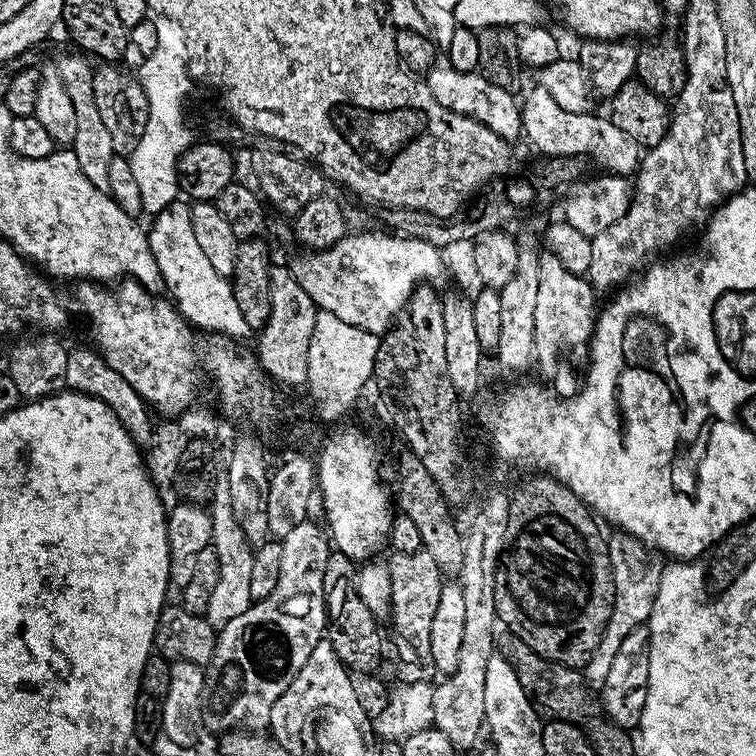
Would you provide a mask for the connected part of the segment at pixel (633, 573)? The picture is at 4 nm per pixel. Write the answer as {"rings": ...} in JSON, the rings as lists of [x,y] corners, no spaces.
{"rings":[[[616,530],[613,533],[613,536],[607,537],[607,542],[614,578],[614,610],[610,610],[610,622],[606,622],[606,630],[602,634],[602,642],[598,642],[598,650],[590,654],[590,662],[582,669],[584,679],[593,690],[604,687],[606,674],[609,673],[610,665],[618,655],[626,634],[630,634],[630,630],[647,625],[650,614],[654,610],[654,598],[658,598],[662,571],[662,564],[655,560],[657,557],[653,549],[647,548],[641,540],[634,538],[629,532]]]}

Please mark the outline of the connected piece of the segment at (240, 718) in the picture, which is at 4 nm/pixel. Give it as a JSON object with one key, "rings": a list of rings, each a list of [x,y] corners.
{"rings":[[[311,519],[295,526],[282,540],[282,571],[274,594],[257,600],[238,618],[230,618],[226,626],[219,629],[216,649],[206,666],[206,691],[204,694],[204,727],[210,733],[223,734],[232,729],[264,730],[270,725],[270,714],[274,702],[294,682],[298,670],[306,666],[310,650],[325,639],[328,623],[328,598],[324,579],[330,576],[330,540],[325,529],[312,524]]]}

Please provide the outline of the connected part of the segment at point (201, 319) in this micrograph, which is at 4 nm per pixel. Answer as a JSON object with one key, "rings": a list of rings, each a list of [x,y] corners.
{"rings":[[[183,203],[172,204],[158,213],[151,221],[152,229],[149,227],[146,232],[154,262],[158,262],[164,288],[169,292],[167,295],[180,309],[181,316],[197,329],[210,328],[214,332],[225,332],[228,336],[252,336],[254,329],[246,326],[242,310],[238,310],[238,302],[234,302],[229,277],[218,274],[218,270],[210,266],[206,254],[202,254],[198,238],[194,238],[192,209]]]}

